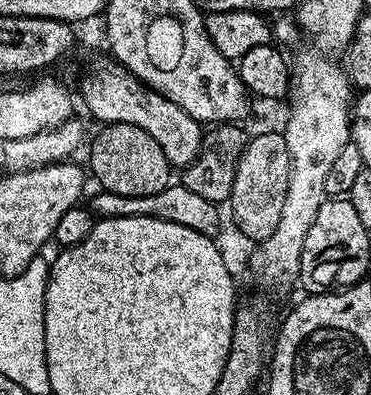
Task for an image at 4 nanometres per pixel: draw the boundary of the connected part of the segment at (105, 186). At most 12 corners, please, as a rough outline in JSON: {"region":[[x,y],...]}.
{"region":[[104,124],[87,167],[99,187],[149,196],[174,168],[136,125]]}

